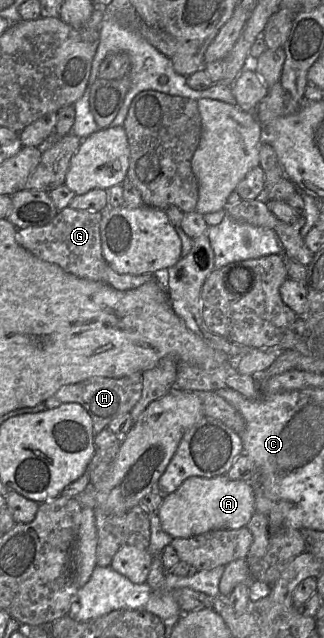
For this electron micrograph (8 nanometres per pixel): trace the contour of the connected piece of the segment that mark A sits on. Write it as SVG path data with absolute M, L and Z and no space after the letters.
M227 474L206 478L191 476L172 493L166 494L156 511L165 532L173 538L188 538L213 530L239 529L246 527L255 511L255 494L249 482L232 480Z

